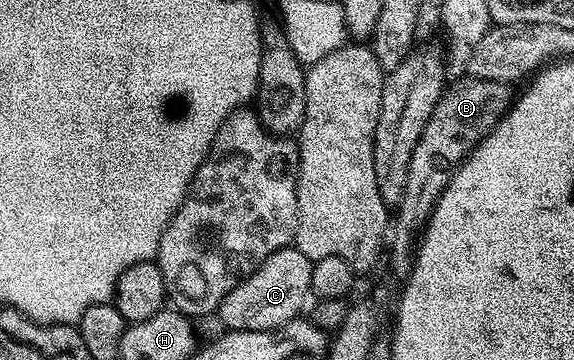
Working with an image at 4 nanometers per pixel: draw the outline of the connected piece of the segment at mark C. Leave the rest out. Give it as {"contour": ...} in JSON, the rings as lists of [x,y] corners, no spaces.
{"contour":[[[293,245],[282,247],[268,257],[246,279],[241,279],[222,298],[216,308],[216,316],[223,328],[232,331],[263,331],[276,329],[303,314],[306,298],[311,298],[313,262]]]}

